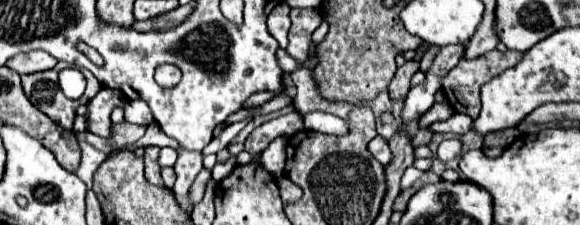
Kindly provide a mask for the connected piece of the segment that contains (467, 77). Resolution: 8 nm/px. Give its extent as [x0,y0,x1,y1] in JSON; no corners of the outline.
[441,50,523,118]

